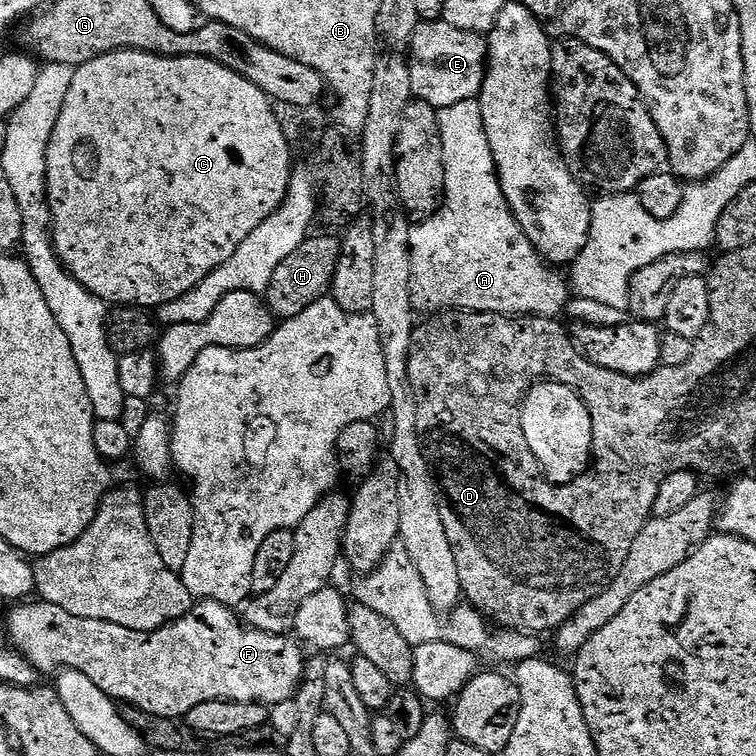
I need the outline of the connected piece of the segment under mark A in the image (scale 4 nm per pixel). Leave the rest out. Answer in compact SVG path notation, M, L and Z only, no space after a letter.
M476 100L458 102L458 106L439 109L436 117L442 134L442 158L446 170L444 199L433 216L412 225L410 294L413 309L420 311L421 308L424 314L435 314L441 310L467 310L497 312L507 316L559 317L564 308L560 276L556 273L559 271L549 267L544 257L536 253L536 248L530 238L526 238L522 226L518 226L502 194L479 103Z

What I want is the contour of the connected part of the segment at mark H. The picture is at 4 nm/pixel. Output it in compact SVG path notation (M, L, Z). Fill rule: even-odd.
M309 235L308 239L302 242L302 246L298 246L298 250L294 250L294 254L289 254L278 266L278 270L274 270L274 278L270 278L270 286L266 293L273 316L297 316L302 310L306 310L306 306L329 295L334 270L340 257L340 240L337 237L316 235Z

